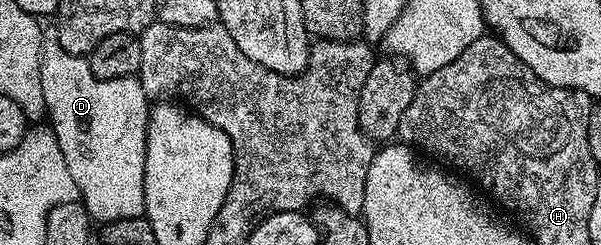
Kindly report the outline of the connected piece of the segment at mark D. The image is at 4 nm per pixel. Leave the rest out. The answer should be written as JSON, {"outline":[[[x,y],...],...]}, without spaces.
{"outline":[[[49,27],[44,30],[42,39],[41,82],[48,124],[55,139],[59,139],[59,151],[63,151],[63,159],[67,159],[67,171],[71,171],[71,179],[75,179],[77,196],[90,218],[104,223],[145,216],[143,171],[151,101],[145,96],[140,80],[136,76],[106,81],[95,79],[88,60],[63,51],[56,28]]]}

